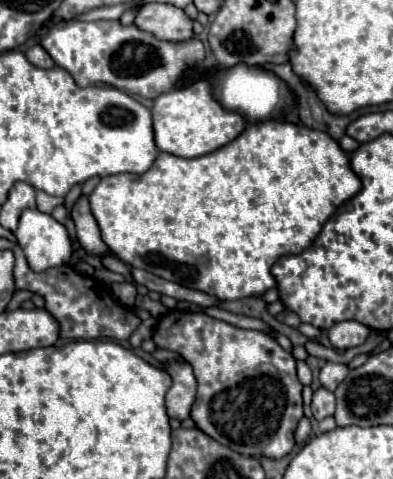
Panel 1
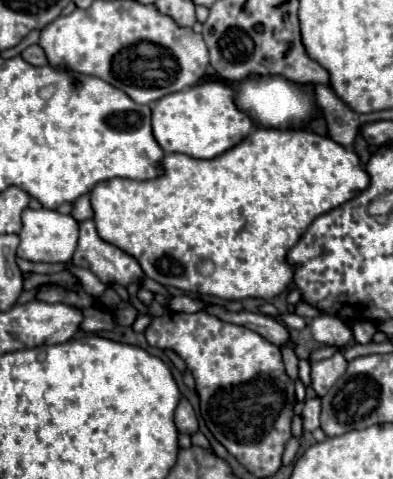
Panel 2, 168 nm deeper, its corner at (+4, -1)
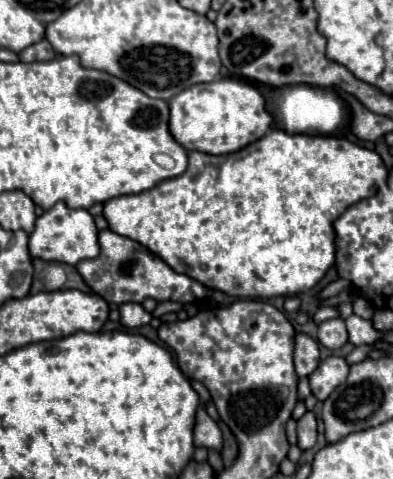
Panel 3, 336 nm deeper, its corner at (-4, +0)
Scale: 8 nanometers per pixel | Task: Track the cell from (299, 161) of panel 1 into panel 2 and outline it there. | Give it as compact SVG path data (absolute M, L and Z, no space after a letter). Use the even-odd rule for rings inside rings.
M256 127L244 141L240 141L236 147L232 147L230 151L226 151L226 153L222 153L222 155L218 155L218 157L214 157L214 159L194 159L194 157L188 157L188 155L182 155L182 153L170 153L170 155L166 155L164 159L162 159L162 163L160 163L162 167L164 167L164 175L162 177L158 177L158 179L152 179L152 181L132 181L132 179L110 179L110 181L102 181L102 183L98 183L94 189L92 189L92 193L90 193L90 201L92 201L92 209L94 209L94 223L96 223L96 229L98 229L98 235L104 239L104 241L108 241L108 243L112 243L112 245L116 245L116 247L120 247L122 251L126 251L126 253L130 253L138 263L140 263L140 267L142 267L142 271L150 277L150 279L154 279L154 281L158 281L158 283L162 283L162 285L166 285L166 287L174 287L174 289L182 289L182 291L188 291L188 293L194 293L194 295L198 295L200 293L200 297L218 297L218 299L246 299L246 297L260 297L260 299L272 299L272 297L276 297L276 295L280 295L282 291L286 291L286 287L292 283L292 279L294 279L294 267L288 263L288 251L300 241L300 237L304 235L304 231L308 229L308 225L316 219L316 217L320 217L320 215L324 215L324 213L328 213L328 211L332 211L332 209L336 209L336 207L340 207L342 203L346 203L346 201L350 201L352 197L356 197L358 193L362 193L368 185L370 185L370 179L368 179L368 173L366 173L366 169L364 169L364 165L360 163L360 157L354 153L354 151L348 151L346 147L342 147L340 143L336 143L336 141L332 141L332 139L328 139L328 137L322 137L322 135L316 135L316 133L312 133L312 131L304 131L304 129L286 129L286 131L280 131L280 129L266 129L266 127Z

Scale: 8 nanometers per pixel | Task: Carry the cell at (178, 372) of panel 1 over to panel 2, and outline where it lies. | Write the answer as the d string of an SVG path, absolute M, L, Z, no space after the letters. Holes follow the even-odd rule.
M182 399L180 405L176 407L176 427L180 433L186 433L186 435L192 435L198 431L198 419L188 399Z

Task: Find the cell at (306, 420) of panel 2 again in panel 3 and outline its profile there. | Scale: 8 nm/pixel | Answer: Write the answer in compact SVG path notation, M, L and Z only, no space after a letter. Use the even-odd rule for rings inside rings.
M310 410L298 420L298 446L308 450L316 444L316 414Z

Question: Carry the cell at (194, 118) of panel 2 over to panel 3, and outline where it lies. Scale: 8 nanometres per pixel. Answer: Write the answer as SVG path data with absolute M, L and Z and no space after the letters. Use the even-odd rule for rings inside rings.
M222 78L208 84L194 84L170 102L168 128L174 140L186 150L198 150L206 154L230 154L256 142L266 134L272 124L272 116L266 110L262 94L244 80Z

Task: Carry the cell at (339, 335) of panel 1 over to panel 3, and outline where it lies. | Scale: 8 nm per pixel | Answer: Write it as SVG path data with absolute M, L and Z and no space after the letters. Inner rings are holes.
M332 318L326 320L318 326L318 340L326 346L326 348L340 348L348 342L348 332L344 326L344 320L340 318Z

